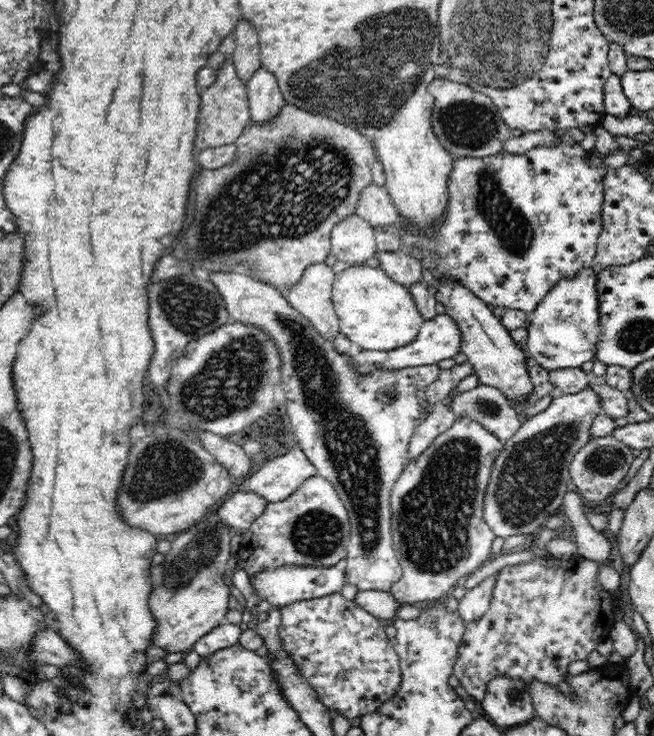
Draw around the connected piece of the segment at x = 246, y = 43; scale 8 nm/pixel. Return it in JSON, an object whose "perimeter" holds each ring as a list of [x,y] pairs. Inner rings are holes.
{"perimeter":[[[238,20],[237,24],[232,32],[236,49],[230,58],[240,80],[247,81],[261,66],[260,42],[256,30],[248,20]]]}

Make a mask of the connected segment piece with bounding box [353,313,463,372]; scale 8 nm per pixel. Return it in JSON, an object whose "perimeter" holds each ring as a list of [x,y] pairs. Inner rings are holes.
{"perimeter":[[[438,313],[434,318],[422,323],[417,337],[410,344],[387,351],[363,349],[359,354],[353,356],[353,362],[355,362],[355,369],[359,370],[359,372],[370,372],[372,368],[398,370],[398,368],[438,364],[441,360],[454,358],[456,354],[461,352],[462,337],[461,328],[458,328],[454,319],[450,318],[446,313]]]}

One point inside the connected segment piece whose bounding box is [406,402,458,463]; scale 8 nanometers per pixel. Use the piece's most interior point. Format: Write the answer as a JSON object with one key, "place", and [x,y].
{"place":[442,417]}

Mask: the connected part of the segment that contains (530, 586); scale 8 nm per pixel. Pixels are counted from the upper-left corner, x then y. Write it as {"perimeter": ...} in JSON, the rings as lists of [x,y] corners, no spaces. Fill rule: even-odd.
{"perimeter":[[[574,555],[570,560],[560,560],[552,556],[550,559],[541,558],[534,559],[532,562],[523,563],[520,565],[506,566],[499,573],[496,574],[496,580],[494,580],[494,590],[492,590],[492,603],[490,604],[489,612],[486,612],[485,616],[482,616],[480,620],[473,623],[468,623],[465,626],[465,631],[462,636],[461,643],[458,647],[457,659],[453,666],[453,675],[457,678],[458,684],[465,688],[468,694],[472,695],[474,699],[481,701],[486,694],[486,686],[488,686],[490,680],[498,674],[505,674],[512,678],[521,678],[524,682],[530,684],[532,680],[539,680],[546,684],[553,684],[560,689],[561,694],[566,697],[571,697],[574,694],[574,690],[571,686],[564,681],[564,676],[568,673],[568,666],[576,660],[584,660],[588,658],[588,655],[598,648],[598,644],[609,636],[610,630],[612,630],[615,623],[615,608],[618,602],[615,600],[611,591],[607,591],[598,581],[598,571],[600,563],[584,559],[580,555]]]}

